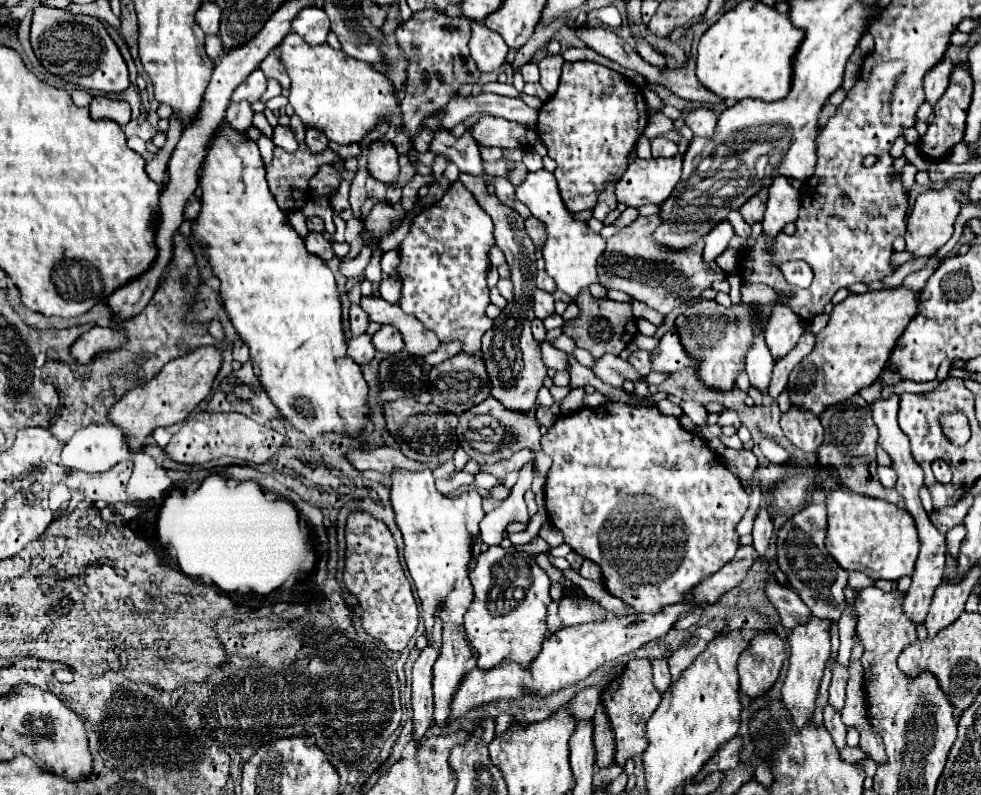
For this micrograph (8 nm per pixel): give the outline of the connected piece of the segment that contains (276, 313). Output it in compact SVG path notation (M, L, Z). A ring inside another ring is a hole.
M221 123L219 129L215 131L207 151L205 151L205 159L203 165L199 169L199 187L201 187L201 211L195 217L195 221L191 223L191 233L199 243L207 243L201 247L205 259L209 261L213 275L221 281L219 287L219 297L223 301L223 307L235 327L235 331L239 333L239 337L245 341L245 345L251 351L251 361L253 361L253 369L255 375L259 377L261 385L265 387L265 391L269 393L271 401L281 409L283 417L287 421L291 421L293 427L297 427L299 431L303 431L307 437L317 437L323 431L337 431L337 433L347 433L347 435L357 435L363 429L363 421L367 417L367 383L363 379L363 373L359 369L357 363L353 363L347 355L347 343L343 339L343 329L341 329L341 301L339 301L339 293L337 293L337 285L335 285L335 277L331 273L331 269L325 265L323 259L319 259L317 255L311 255L305 245L303 239L295 233L295 229L289 225L289 221L285 219L285 215L281 213L277 201L273 201L273 193L269 193L267 181L265 181L265 165L261 161L257 143L253 139L247 137L245 131L235 131L233 127L229 127L227 123Z

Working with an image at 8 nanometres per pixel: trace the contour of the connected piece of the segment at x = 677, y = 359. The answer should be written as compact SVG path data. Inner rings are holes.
M669 329L659 345L651 351L651 369L659 373L673 373L685 367L693 367L695 361L681 349L681 341L677 341L677 331Z

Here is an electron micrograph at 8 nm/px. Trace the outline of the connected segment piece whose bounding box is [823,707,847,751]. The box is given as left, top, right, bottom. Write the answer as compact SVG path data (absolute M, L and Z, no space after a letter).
M825 707L823 717L825 717L825 727L827 727L827 731L831 733L835 747L837 747L839 751L841 751L841 749L845 749L845 747L847 747L847 743L845 743L845 733L847 733L847 727L843 725L841 715L839 715L839 713L833 713L833 709Z

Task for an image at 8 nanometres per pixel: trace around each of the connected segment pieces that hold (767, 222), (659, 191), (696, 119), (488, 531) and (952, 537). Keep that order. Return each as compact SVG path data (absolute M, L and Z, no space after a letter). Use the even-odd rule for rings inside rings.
M775 177L769 187L769 201L763 219L763 231L769 237L775 237L785 223L797 219L797 211L801 205L799 191L791 185L789 177Z
M635 157L625 177L617 181L615 197L627 207L639 207L645 203L661 203L671 195L675 183L681 177L681 157Z
M698 107L687 113L686 125L693 131L695 136L711 137L717 125L718 115L713 109Z
M533 461L525 463L519 469L519 479L511 489L511 495L499 505L495 507L491 513L487 513L481 521L481 539L485 545L499 545L501 539L505 537L507 525L511 523L523 523L527 525L529 515L527 515L527 507L523 501L523 493L531 487L533 481Z
M963 525L947 531L947 551L953 559L957 559L957 551L959 551L959 545L961 545L963 537L965 537L965 527Z

